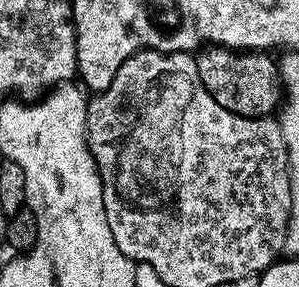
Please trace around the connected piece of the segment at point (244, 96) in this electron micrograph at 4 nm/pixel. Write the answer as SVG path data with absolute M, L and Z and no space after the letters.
M209 45L196 54L197 70L203 87L207 87L207 95L219 103L219 107L227 107L235 115L244 117L268 117L278 112L283 101L283 86L281 71L276 60L272 61L270 54L265 51L234 51L224 49L222 45Z

